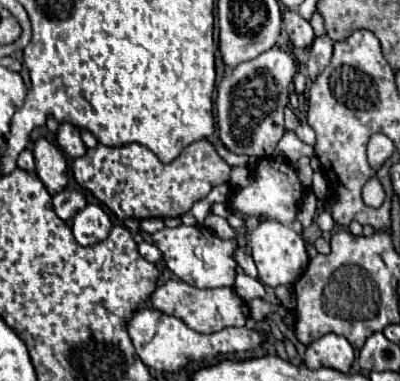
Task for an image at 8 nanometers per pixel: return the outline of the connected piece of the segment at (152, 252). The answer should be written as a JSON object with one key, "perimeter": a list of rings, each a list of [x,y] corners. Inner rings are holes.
{"perimeter":[[[143,241],[143,243],[139,245],[139,253],[141,253],[143,259],[147,259],[147,261],[151,261],[151,263],[157,263],[157,261],[161,259],[159,249],[157,249],[153,243],[147,243],[147,241]]]}

